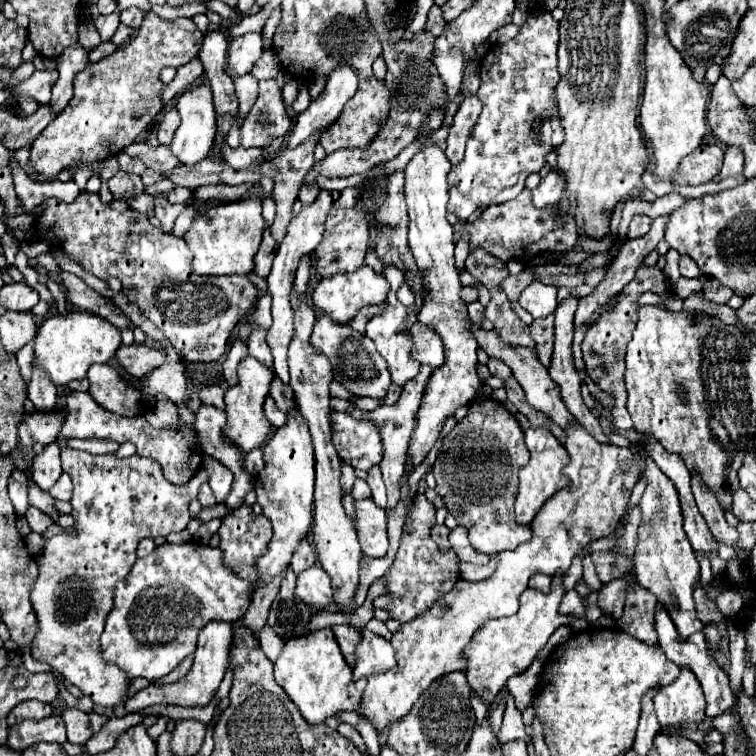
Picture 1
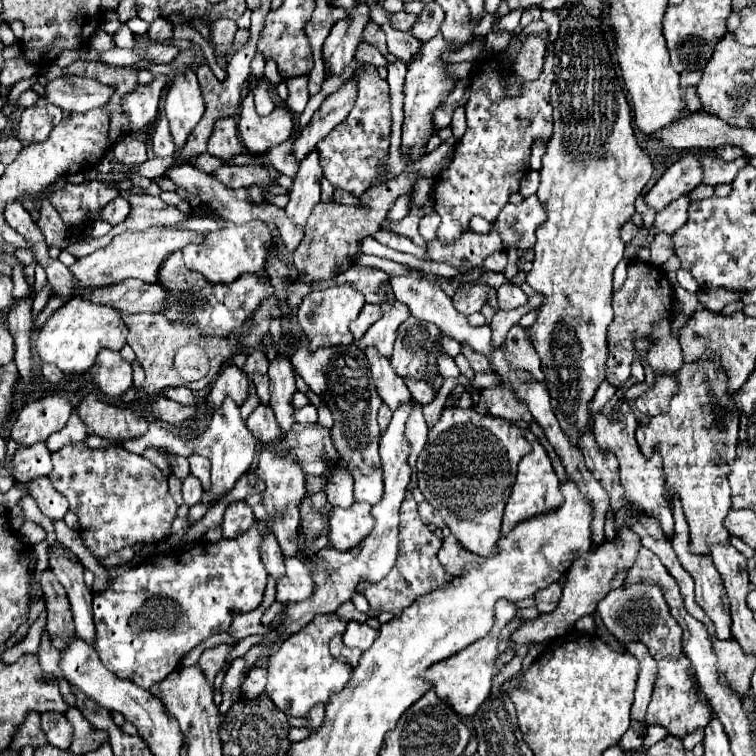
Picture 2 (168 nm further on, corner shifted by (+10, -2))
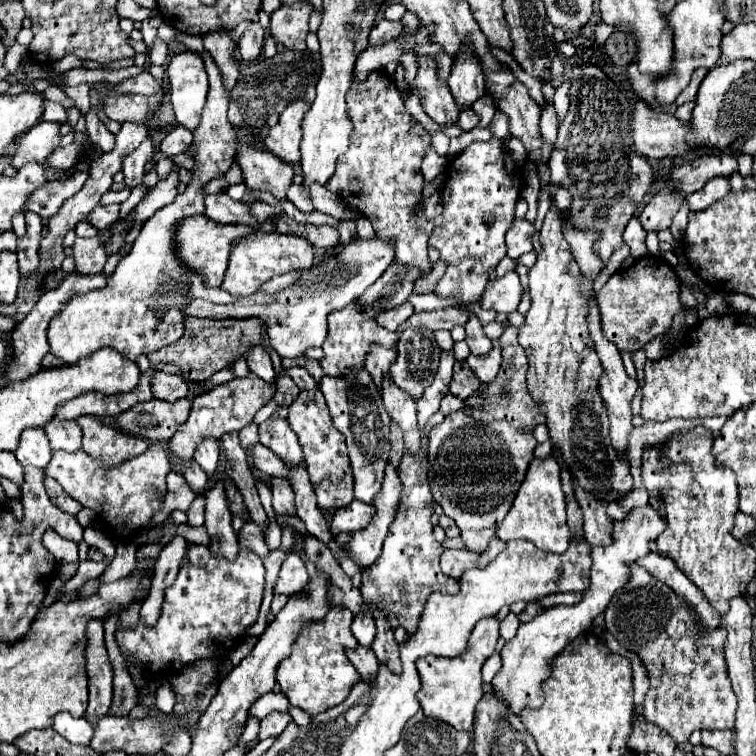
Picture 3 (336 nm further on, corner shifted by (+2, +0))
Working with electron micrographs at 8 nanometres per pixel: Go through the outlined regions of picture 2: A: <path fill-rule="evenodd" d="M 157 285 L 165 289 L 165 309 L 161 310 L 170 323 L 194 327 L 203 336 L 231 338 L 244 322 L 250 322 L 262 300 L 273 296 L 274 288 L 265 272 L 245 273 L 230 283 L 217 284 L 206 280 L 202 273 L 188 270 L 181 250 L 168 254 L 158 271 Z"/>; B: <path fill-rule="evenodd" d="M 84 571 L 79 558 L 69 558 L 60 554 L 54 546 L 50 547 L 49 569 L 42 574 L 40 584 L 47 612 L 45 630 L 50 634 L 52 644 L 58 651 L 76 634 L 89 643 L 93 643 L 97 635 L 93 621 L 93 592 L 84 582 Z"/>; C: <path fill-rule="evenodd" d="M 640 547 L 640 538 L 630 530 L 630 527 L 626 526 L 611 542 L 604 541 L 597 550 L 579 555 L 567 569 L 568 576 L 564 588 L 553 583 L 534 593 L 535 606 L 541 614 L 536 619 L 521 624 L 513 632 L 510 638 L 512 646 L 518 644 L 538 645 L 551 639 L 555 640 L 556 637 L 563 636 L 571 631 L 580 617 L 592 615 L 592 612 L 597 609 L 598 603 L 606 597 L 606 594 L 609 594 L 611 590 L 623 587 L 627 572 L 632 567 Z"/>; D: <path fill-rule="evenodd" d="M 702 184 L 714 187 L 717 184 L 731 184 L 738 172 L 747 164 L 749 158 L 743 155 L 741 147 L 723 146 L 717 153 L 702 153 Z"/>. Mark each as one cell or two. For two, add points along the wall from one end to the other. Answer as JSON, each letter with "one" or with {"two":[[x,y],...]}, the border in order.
{"A":"one","B":{"two":[[48,569],[66,592],[76,633]]},"C":{"two":[[563,588],[557,605],[553,610],[541,613]]},"D":{"two":[[717,153],[723,161],[729,161],[739,155],[743,155]]}}

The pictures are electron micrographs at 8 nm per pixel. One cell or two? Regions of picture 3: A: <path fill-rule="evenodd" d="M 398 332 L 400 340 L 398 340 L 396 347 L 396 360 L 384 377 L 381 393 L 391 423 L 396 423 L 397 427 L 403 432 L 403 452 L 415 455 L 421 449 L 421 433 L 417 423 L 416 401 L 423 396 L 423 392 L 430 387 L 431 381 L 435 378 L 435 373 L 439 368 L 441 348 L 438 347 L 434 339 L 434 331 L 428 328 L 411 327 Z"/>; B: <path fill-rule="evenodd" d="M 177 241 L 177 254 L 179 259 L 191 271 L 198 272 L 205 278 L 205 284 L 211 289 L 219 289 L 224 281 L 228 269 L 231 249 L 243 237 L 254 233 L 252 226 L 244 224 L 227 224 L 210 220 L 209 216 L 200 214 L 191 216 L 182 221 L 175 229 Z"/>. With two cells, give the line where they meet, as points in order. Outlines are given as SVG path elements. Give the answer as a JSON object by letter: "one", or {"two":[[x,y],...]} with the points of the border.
{"A":{"two":[[388,374],[388,377],[415,401]]},"B":"one"}

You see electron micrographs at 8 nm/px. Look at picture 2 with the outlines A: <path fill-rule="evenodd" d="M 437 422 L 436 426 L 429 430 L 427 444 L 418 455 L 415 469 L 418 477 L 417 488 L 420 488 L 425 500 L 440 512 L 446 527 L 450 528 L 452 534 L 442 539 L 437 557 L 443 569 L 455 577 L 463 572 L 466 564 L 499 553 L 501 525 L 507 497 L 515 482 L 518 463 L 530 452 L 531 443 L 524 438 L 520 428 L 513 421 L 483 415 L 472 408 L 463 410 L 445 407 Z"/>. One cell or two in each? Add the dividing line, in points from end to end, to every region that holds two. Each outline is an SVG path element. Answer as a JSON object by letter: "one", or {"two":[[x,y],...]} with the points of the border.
{"A":{"two":[[452,533],[464,548],[482,557]]}}

